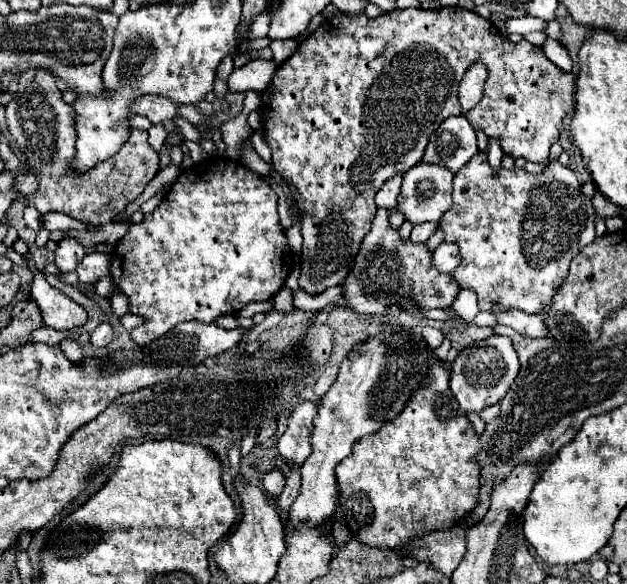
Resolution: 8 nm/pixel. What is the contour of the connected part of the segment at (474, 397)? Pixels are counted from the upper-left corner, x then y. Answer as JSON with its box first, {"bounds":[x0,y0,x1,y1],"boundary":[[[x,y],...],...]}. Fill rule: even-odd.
{"bounds":[450,336,520,416],"boundary":[[[490,336],[482,342],[464,348],[456,356],[450,376],[450,390],[454,392],[460,404],[460,414],[466,416],[470,412],[482,412],[484,408],[498,404],[508,392],[514,378],[518,376],[518,370],[520,362],[512,346],[512,340],[508,336]]]}

